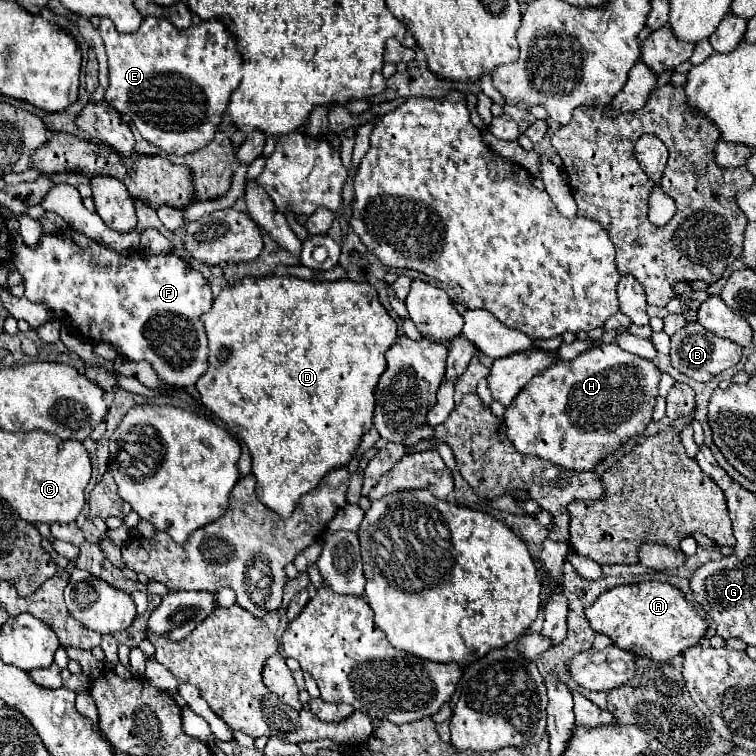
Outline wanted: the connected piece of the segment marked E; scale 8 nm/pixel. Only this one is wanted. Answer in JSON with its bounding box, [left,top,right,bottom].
[98,16,242,156]

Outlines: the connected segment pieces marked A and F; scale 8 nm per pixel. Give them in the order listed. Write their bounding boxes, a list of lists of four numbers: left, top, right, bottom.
[[586,580,708,662],[12,228,212,388]]

